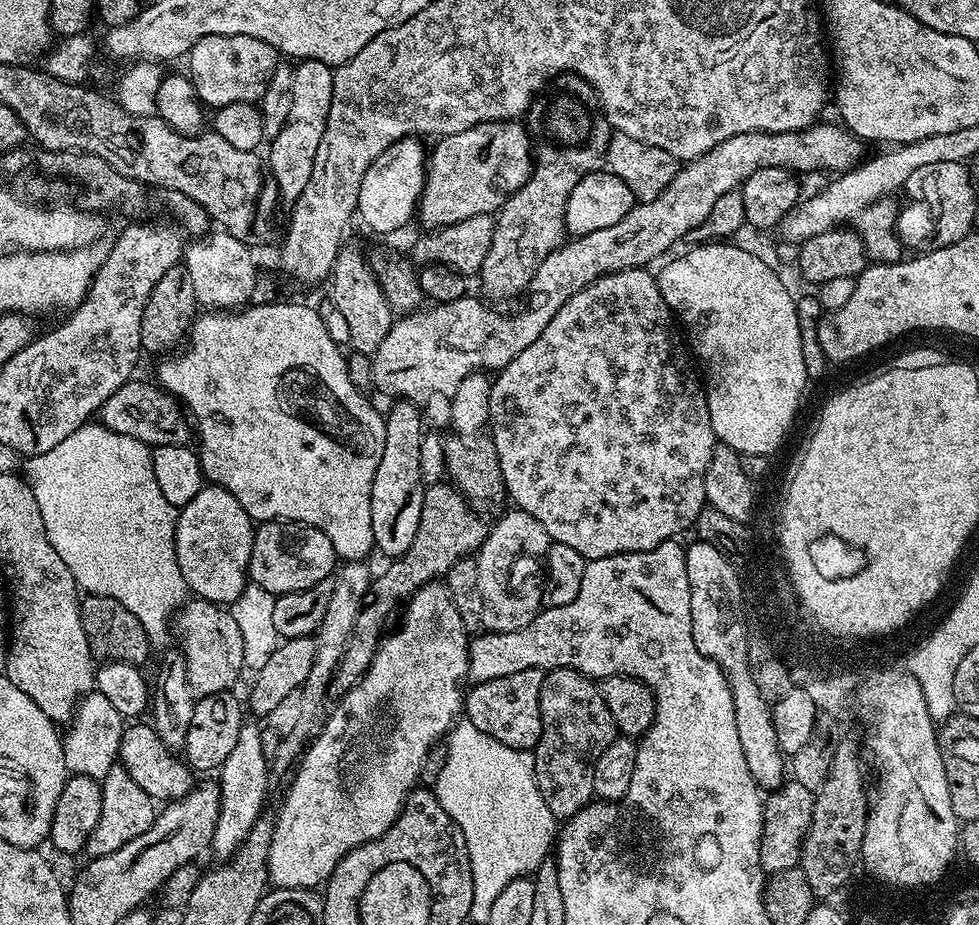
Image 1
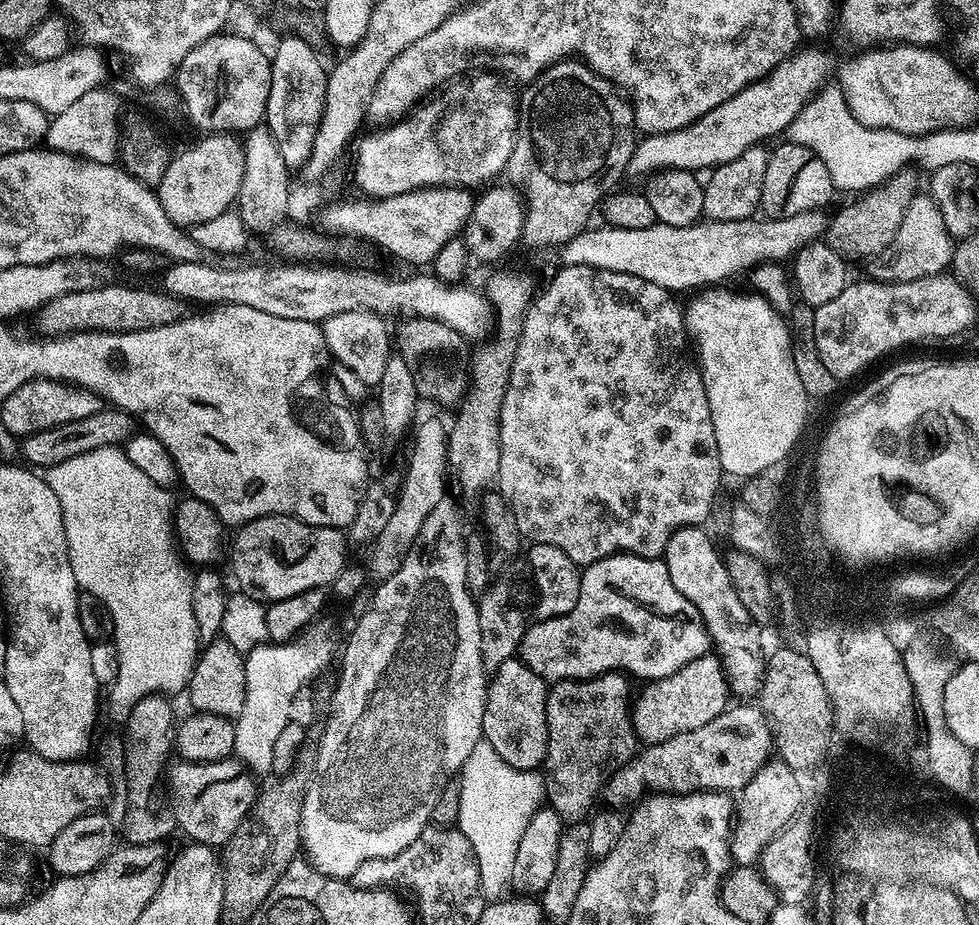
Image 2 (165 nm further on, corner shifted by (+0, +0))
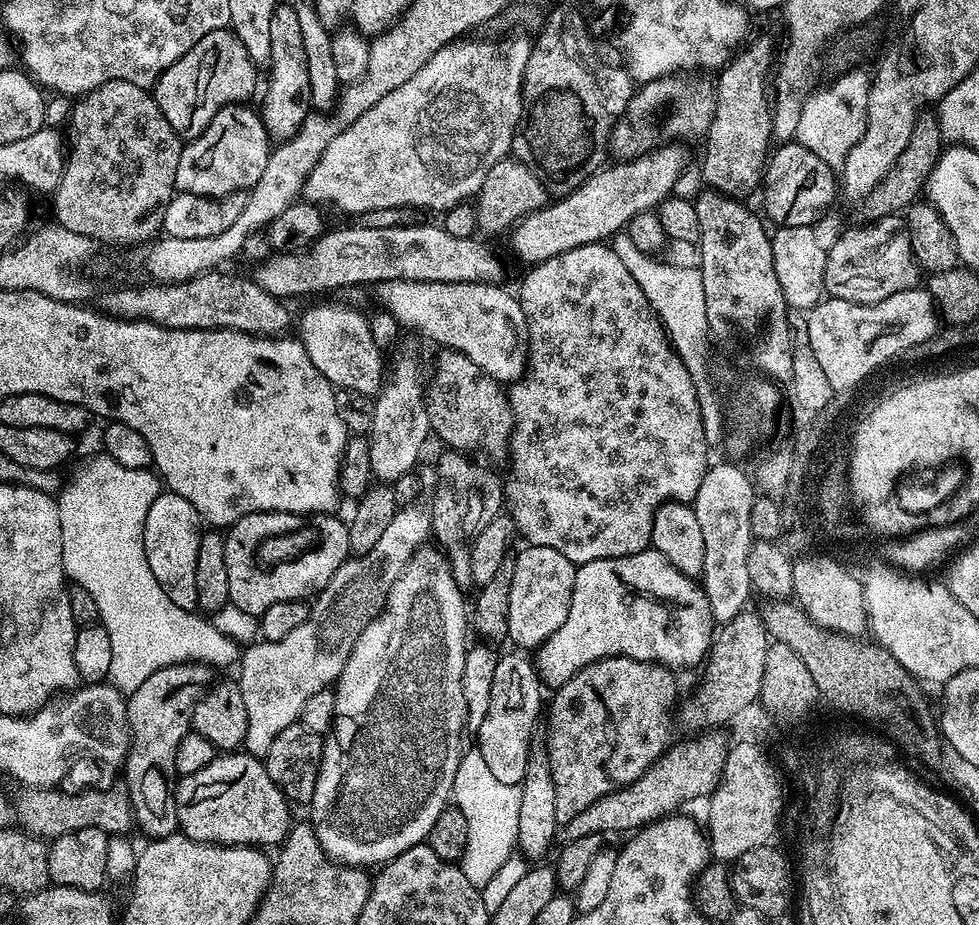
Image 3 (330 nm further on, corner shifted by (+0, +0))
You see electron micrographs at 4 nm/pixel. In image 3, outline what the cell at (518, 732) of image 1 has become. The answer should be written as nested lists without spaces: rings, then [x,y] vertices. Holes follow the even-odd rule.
[[[512,650],[509,656],[501,655],[494,666],[494,678],[490,687],[489,706],[481,728],[475,732],[478,751],[486,758],[486,766],[490,766],[494,778],[498,782],[506,782],[506,786],[519,786],[526,774],[526,762],[531,752],[532,730],[536,726],[536,718],[541,717],[540,688],[542,681],[536,674],[536,665],[527,655]]]

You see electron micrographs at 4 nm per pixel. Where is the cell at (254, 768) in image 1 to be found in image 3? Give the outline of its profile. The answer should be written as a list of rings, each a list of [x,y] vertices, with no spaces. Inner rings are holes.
[[[404,506],[396,511],[390,526],[383,531],[382,538],[375,543],[369,553],[353,555],[344,561],[342,566],[330,578],[327,586],[320,589],[311,605],[306,622],[286,634],[284,640],[269,640],[267,642],[253,642],[243,649],[238,661],[240,668],[240,693],[242,702],[246,702],[246,738],[243,747],[249,756],[264,758],[270,748],[271,742],[282,733],[286,727],[297,723],[302,714],[302,706],[306,706],[306,698],[325,691],[329,686],[335,685],[336,679],[342,674],[350,654],[354,650],[354,642],[370,626],[372,620],[378,619],[380,613],[388,605],[388,595],[394,582],[406,570],[412,556],[420,548],[425,547],[426,541],[432,536],[432,513],[427,507],[416,508],[417,506]]]

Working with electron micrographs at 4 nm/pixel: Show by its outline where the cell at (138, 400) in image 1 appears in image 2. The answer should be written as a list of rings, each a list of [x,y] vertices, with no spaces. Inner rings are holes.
[[[102,406],[94,414],[86,414],[86,418],[74,418],[74,422],[66,422],[62,426],[54,426],[50,430],[35,432],[23,437],[18,444],[18,452],[25,456],[27,463],[36,470],[46,470],[66,458],[74,458],[78,454],[86,454],[90,450],[123,445],[138,431],[138,421],[134,415],[121,408]]]

